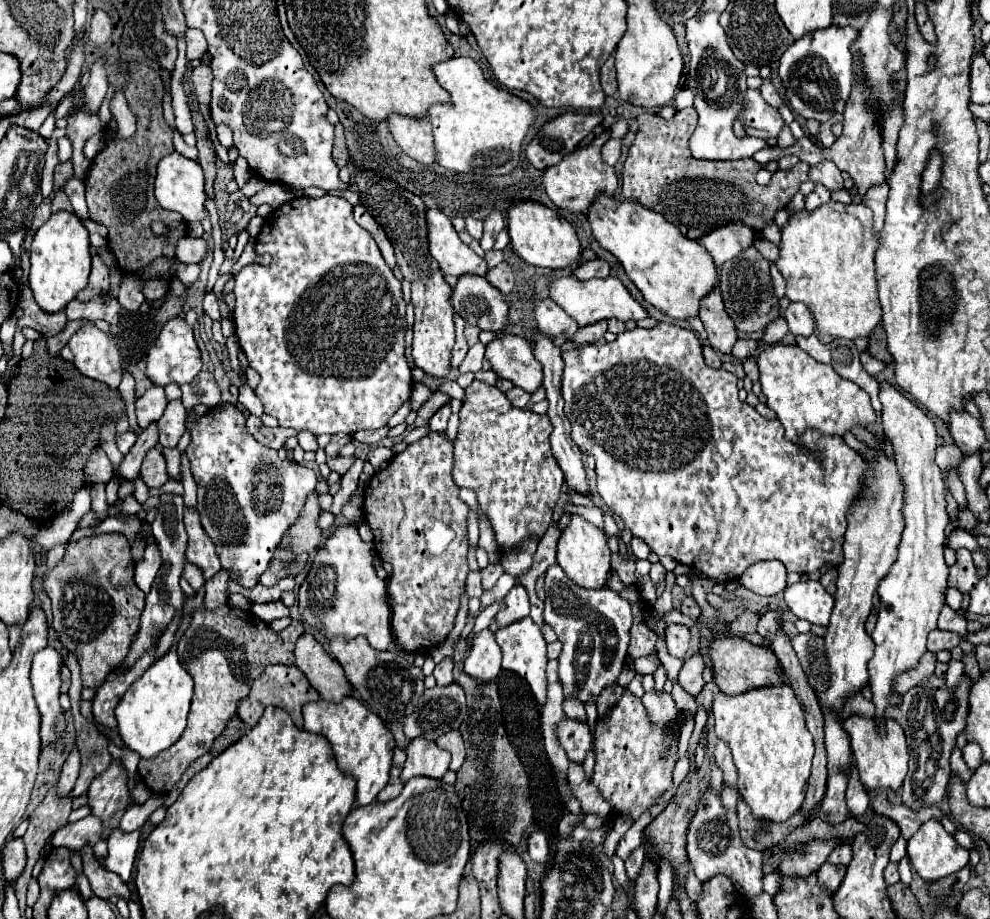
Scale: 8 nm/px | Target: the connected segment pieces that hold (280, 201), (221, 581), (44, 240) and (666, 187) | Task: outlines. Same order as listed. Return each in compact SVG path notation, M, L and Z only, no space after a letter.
M267 184L263 190L259 190L255 196L249 198L251 204L261 206L261 204L271 204L273 210L281 208L285 202L291 202L295 196L291 194L291 190L283 184Z
M221 570L219 574L215 574L213 578L205 582L205 606L207 608L215 608L227 602L229 598L227 582L229 582L229 574L225 570Z
M55 212L51 218L35 232L31 242L31 270L29 270L29 288L43 312L63 310L79 290L87 286L91 272L91 254L89 254L89 234L81 220L71 212Z
M693 106L675 112L669 120L663 120L655 112L643 112L637 116L637 122L639 132L621 170L621 192L629 200L637 200L649 210L663 214L691 240L727 222L745 222L749 228L763 230L765 222L773 220L775 210L785 208L799 190L799 184L807 180L807 162L797 162L789 170L777 170L771 178L771 186L759 186L755 174L761 166L753 158L735 162L693 158L687 146L695 130Z

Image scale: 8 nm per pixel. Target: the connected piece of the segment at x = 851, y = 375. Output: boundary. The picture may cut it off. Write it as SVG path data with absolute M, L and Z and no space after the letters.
M815 334L809 338L797 336L795 340L801 346L801 350L805 350L809 356L813 356L819 362L831 364L843 378L849 378L855 384L859 384L871 396L873 410L881 412L883 406L877 398L877 394L879 394L877 380L863 370L861 360L859 360L859 350L853 340L837 338L828 344L823 344L823 342L819 342L819 338Z

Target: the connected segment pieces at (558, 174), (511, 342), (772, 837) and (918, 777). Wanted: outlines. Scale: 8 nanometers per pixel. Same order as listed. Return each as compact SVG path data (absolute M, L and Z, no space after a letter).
M611 128L603 130L597 138L593 138L585 148L577 146L571 154L563 156L563 160L559 164L553 164L553 166L547 166L543 170L543 186L545 186L545 192L547 196L559 206L559 208L565 208L569 212L581 212L585 214L587 208L593 204L595 196L599 192L607 192L607 194L613 194L617 190L617 176L615 176L615 170L603 162L601 158L601 148L603 144L611 138Z
M501 334L485 348L485 358L491 362L499 378L511 380L515 386L533 394L543 384L543 368L531 354L527 340L515 334Z
M739 798L737 802L737 816L739 816L739 830L741 830L741 840L747 848L755 848L759 852L773 848L777 842L783 842L785 836L799 828L809 824L817 814L801 812L797 810L789 820L785 822L769 822L769 820L759 820L751 814L749 806Z
M967 674L961 676L955 690L949 690L945 684L945 678L929 676L921 680L917 686L909 688L909 692L903 696L901 708L889 706L885 712L891 712L891 716L901 724L907 736L909 746L909 772L903 780L903 804L917 810L919 806L931 806L939 804L945 796L947 782L949 782L949 756L955 748L959 732L965 728L965 718L969 714L969 690L971 680Z

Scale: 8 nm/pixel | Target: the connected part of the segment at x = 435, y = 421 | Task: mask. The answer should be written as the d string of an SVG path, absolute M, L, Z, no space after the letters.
M443 406L443 410L439 410L439 412L429 420L429 428L431 428L433 432L445 432L447 422L449 422L449 416L451 416L451 408L449 408L449 406Z

